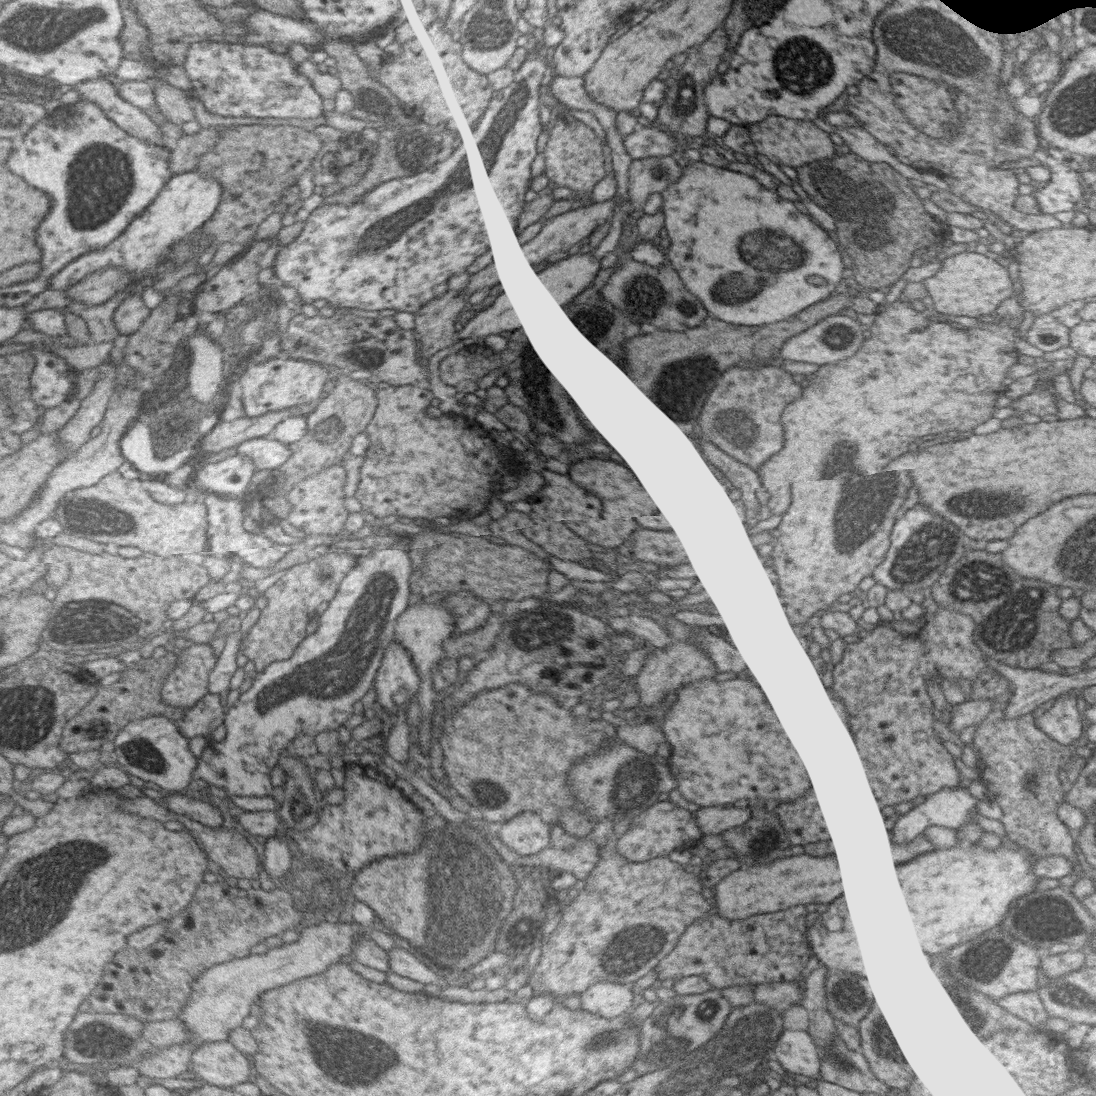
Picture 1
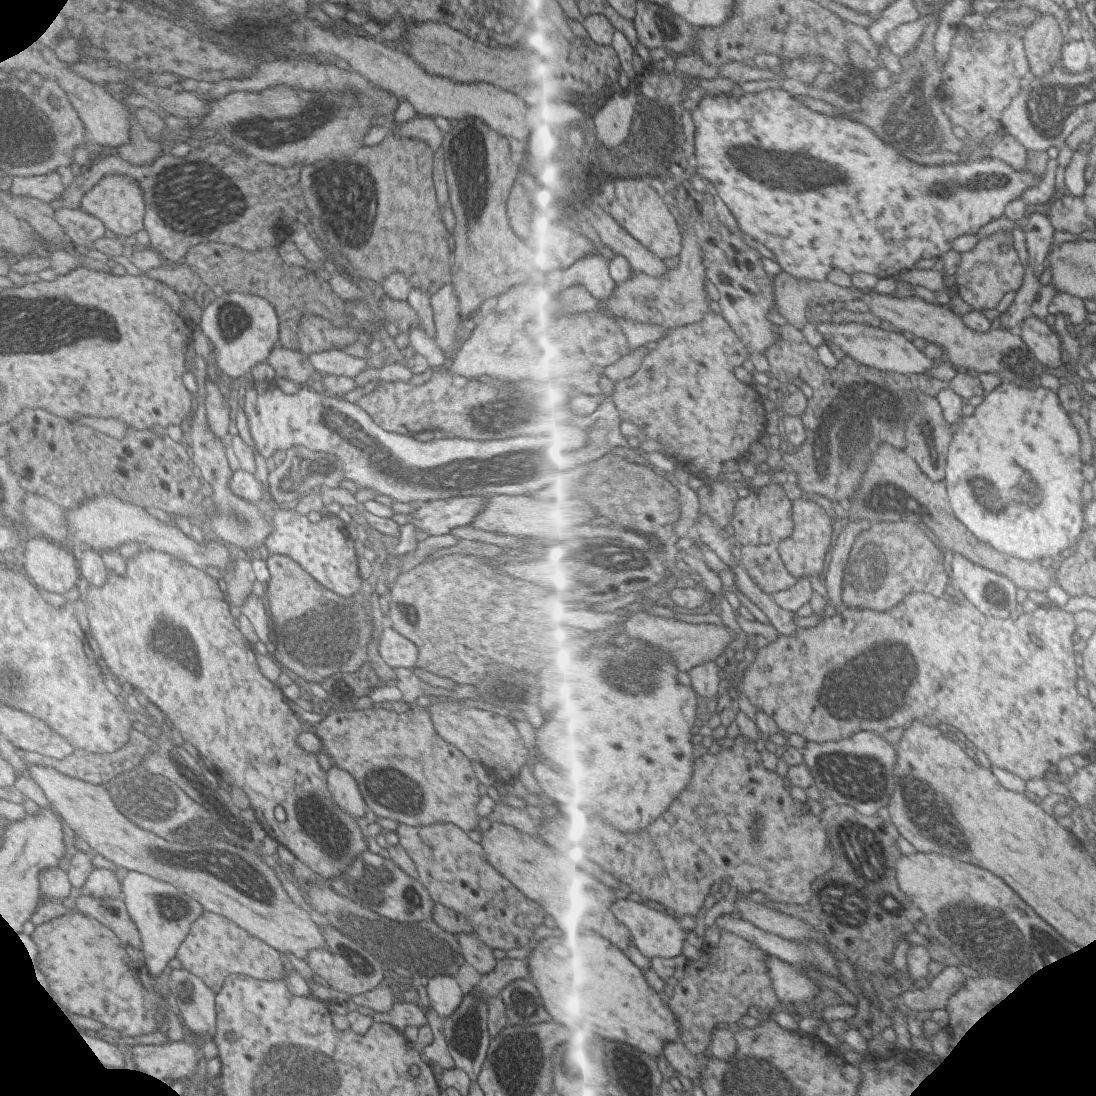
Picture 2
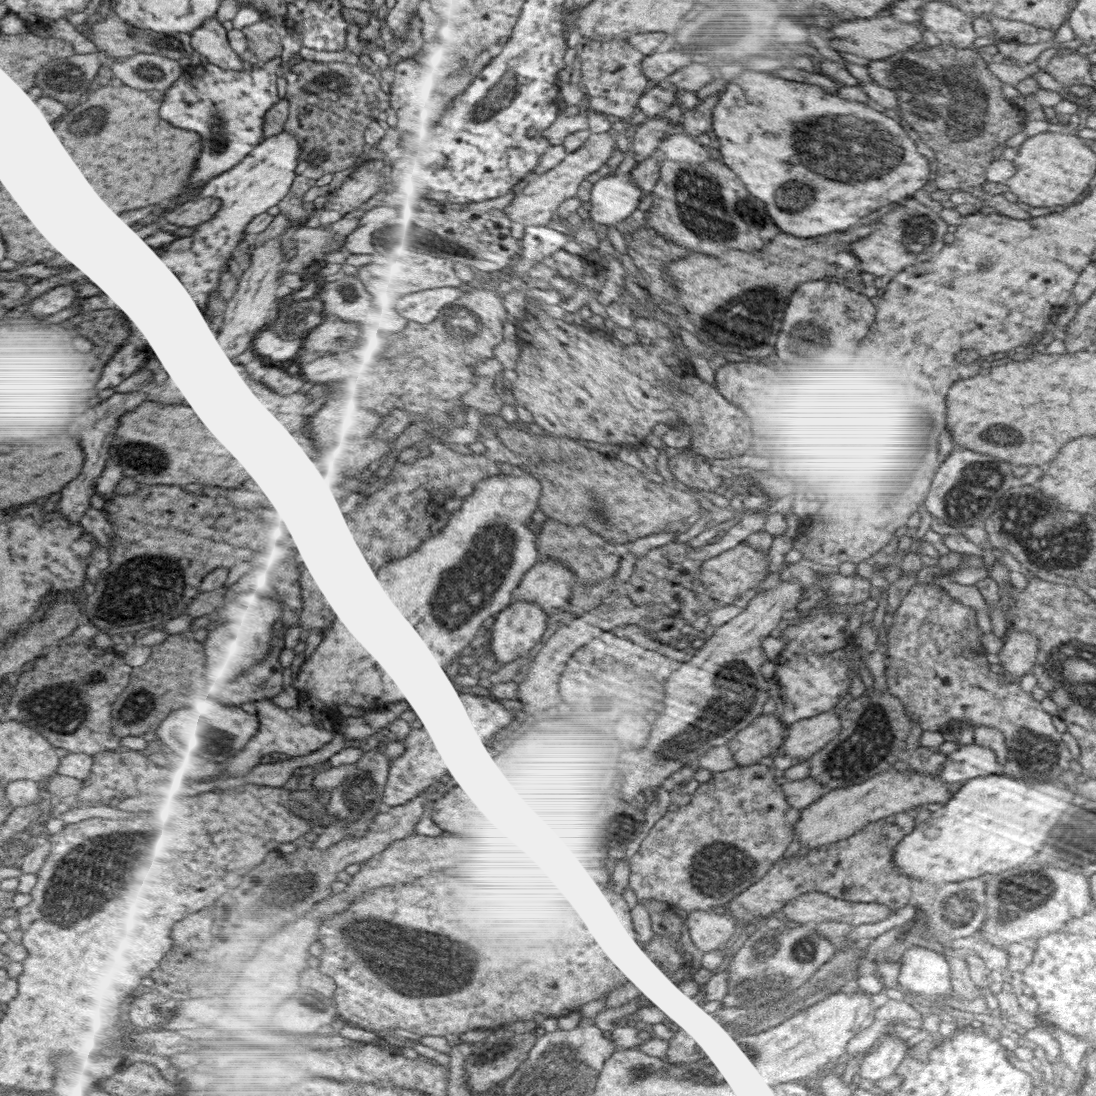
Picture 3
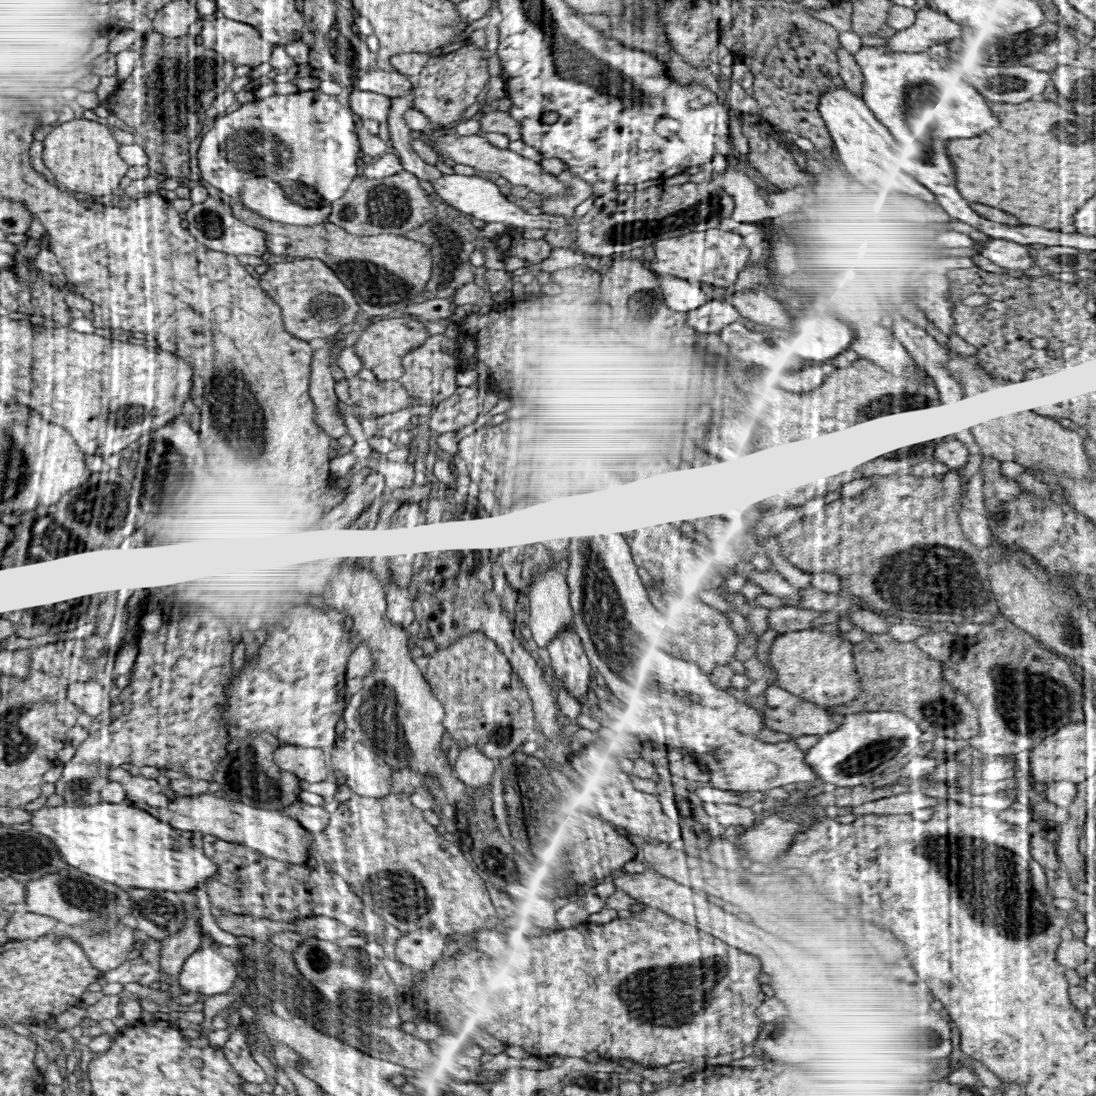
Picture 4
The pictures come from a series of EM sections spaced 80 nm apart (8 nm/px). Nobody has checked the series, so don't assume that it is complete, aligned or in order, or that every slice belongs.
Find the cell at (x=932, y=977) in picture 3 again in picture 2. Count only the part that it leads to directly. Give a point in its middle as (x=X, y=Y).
(x=443, y=995)

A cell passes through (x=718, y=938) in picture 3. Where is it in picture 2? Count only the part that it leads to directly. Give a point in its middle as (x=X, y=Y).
(x=342, y=787)

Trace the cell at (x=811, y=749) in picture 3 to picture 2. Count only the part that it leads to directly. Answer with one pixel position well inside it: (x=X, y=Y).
(x=555, y=787)

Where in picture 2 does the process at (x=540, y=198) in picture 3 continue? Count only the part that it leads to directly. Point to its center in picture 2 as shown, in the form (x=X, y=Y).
(x=995, y=350)

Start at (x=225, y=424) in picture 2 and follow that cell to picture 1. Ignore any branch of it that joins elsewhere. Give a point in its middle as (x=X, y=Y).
(x=201, y=811)

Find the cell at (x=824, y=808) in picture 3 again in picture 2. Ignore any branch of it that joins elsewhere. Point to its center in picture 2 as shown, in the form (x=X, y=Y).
(x=546, y=877)

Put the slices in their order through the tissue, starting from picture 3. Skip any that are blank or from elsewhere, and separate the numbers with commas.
3, 4, 1, 2

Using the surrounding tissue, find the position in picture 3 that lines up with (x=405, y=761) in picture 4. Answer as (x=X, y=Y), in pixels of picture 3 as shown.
(x=709, y=735)

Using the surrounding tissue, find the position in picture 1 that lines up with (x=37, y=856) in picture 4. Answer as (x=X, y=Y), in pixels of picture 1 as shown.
(x=1016, y=921)

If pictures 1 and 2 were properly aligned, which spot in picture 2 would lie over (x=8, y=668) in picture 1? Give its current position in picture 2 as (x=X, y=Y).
(x=249, y=162)

